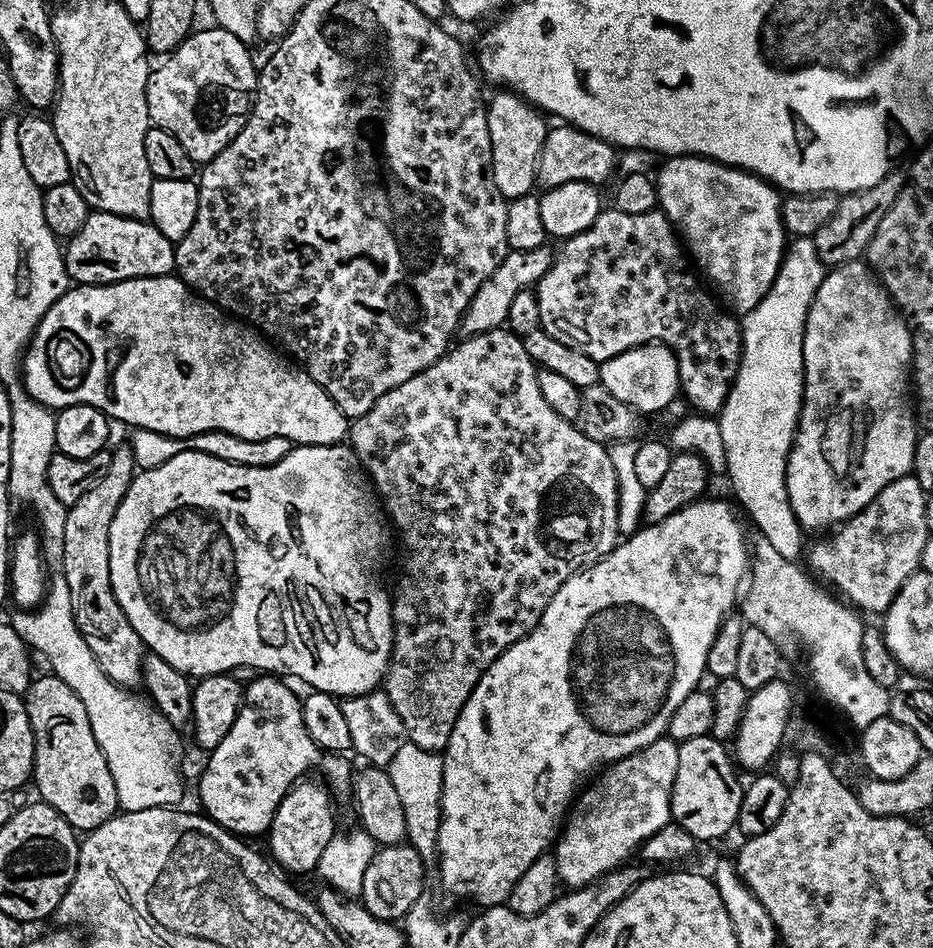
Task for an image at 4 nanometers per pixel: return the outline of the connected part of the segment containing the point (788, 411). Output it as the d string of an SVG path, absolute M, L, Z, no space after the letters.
M798 236L787 241L784 257L778 266L778 274L766 290L762 302L754 310L743 313L740 329L740 365L736 378L724 407L718 413L718 421L725 443L726 479L736 491L735 503L742 509L743 515L752 519L754 527L768 548L773 548L782 558L799 561L805 555L805 529L801 528L786 490L786 462L792 449L792 439L796 436L796 424L800 420L800 404L804 400L804 327L808 311L812 305L818 286L822 286L826 275L814 250L810 236Z

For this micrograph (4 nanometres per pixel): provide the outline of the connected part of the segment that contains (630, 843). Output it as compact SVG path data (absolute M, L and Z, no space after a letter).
M671 738L650 742L650 746L607 765L597 780L575 797L554 844L558 874L569 889L585 888L602 874L621 867L631 852L633 855L644 841L669 824L679 749L680 744Z

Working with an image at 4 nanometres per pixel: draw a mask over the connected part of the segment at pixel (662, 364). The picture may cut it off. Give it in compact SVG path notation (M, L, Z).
M655 342L631 348L600 364L600 383L604 384L619 402L635 408L639 413L659 414L663 408L669 407L675 401L672 399L680 392L676 355L666 345Z

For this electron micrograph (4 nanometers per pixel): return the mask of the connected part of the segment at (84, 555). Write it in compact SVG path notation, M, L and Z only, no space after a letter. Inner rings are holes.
M113 447L111 453L106 474L68 508L62 566L66 586L70 586L70 606L74 610L76 629L83 634L86 646L90 646L98 666L102 666L114 683L136 690L142 684L146 649L134 626L130 626L122 606L118 606L118 598L114 598L110 586L110 522L138 469L131 447Z

